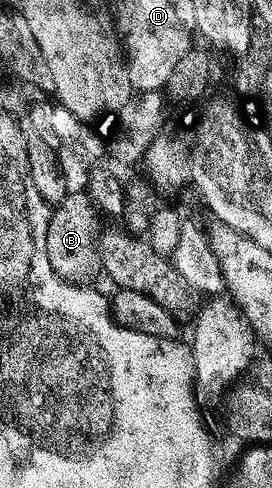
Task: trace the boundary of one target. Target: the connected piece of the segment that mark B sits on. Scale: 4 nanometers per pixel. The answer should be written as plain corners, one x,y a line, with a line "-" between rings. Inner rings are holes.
67,192
61,201
53,206
50,221
46,224
46,250
48,263
52,263
52,271
58,277
71,283
87,283
94,276
99,276
100,262
98,259
98,219
96,206
90,200
89,192

